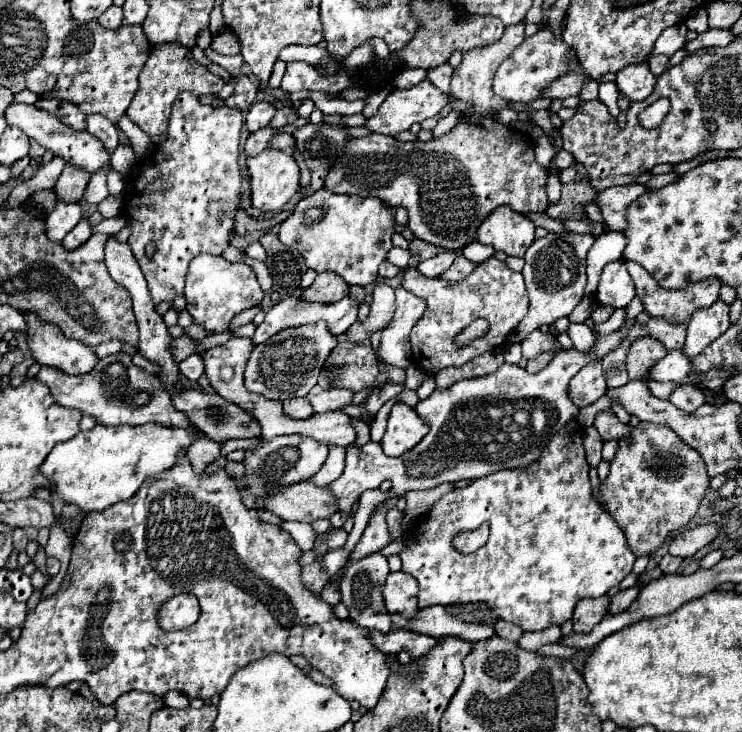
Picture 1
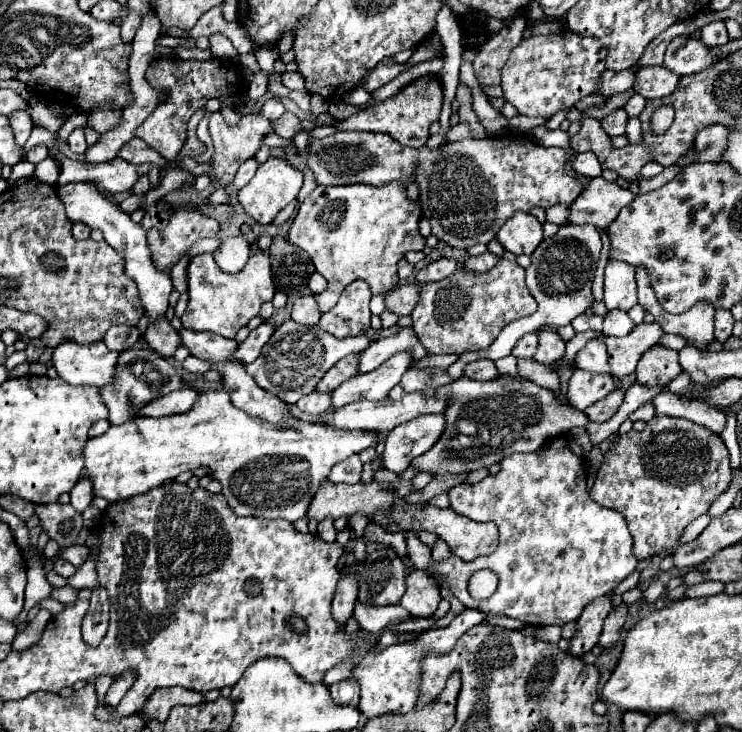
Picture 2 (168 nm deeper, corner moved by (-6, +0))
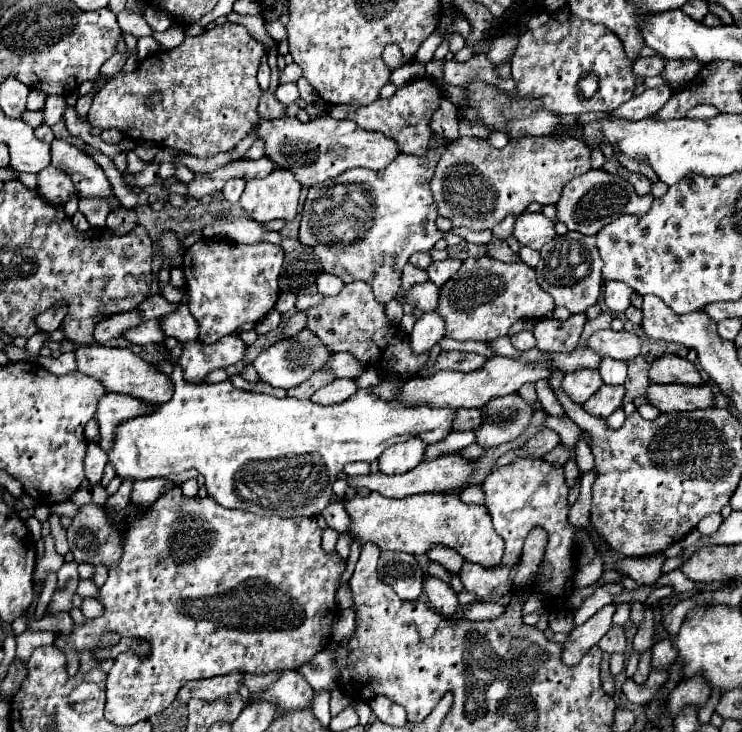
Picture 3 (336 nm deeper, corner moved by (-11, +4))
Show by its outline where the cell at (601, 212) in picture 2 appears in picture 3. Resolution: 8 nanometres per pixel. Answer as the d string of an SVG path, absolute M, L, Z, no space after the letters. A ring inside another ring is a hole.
M590 169L588 173L574 177L562 189L560 203L556 203L556 219L562 221L570 231L580 231L586 235L596 235L606 223L618 219L620 215L644 215L652 205L652 195L638 197L632 185L620 175L610 175L602 169Z

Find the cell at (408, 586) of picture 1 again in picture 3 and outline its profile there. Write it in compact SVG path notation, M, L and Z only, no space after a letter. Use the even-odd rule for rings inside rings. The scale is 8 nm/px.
M428 577L424 579L424 593L428 597L428 603L446 617L452 617L458 613L458 595L450 589L448 583L436 579L436 577Z

